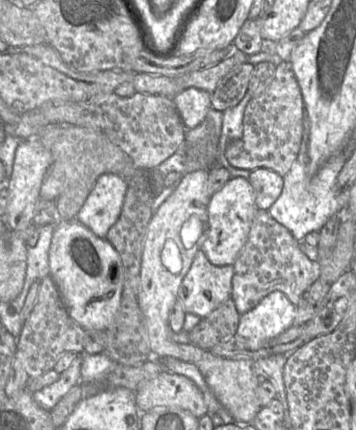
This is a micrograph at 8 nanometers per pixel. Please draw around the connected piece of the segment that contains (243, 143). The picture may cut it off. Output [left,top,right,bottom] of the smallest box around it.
[226,61,305,176]

